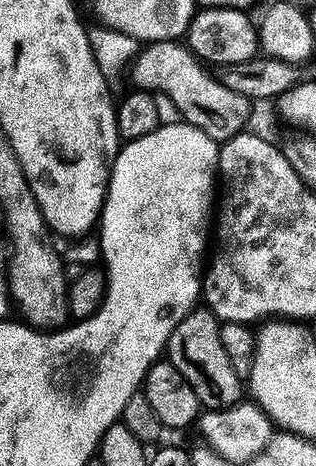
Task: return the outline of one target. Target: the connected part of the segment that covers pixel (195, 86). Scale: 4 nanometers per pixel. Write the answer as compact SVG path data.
M180 41L158 42L141 48L140 56L132 62L130 78L137 90L166 96L174 101L183 120L198 131L210 135L218 143L232 141L249 128L253 102L248 98L224 87L219 76L208 73L209 70L198 60L187 44Z

